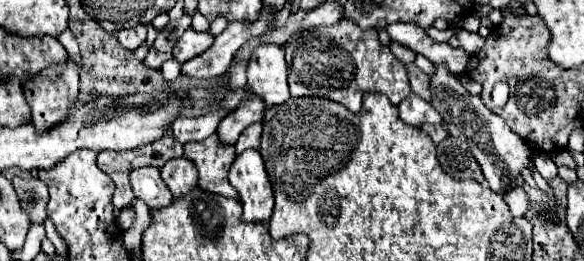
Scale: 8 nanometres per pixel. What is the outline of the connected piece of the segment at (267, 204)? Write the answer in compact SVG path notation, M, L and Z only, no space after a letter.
M247 149L241 155L235 157L231 169L229 169L229 183L237 189L241 203L243 203L243 221L251 223L251 221L269 221L271 213L273 213L273 189L263 165L263 159L259 155L259 151L255 149Z

